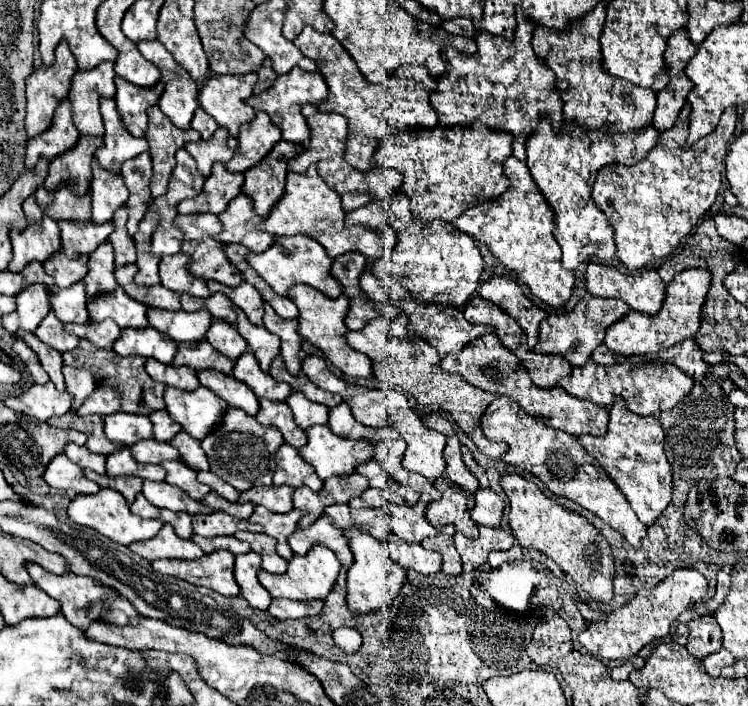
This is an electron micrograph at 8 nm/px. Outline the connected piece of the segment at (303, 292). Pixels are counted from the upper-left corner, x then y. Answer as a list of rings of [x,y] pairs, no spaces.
[[[295,285],[295,287],[291,287],[287,291],[287,297],[299,309],[297,333],[301,335],[301,339],[305,339],[313,347],[321,349],[325,353],[325,357],[337,369],[341,369],[345,375],[349,375],[349,377],[371,377],[373,371],[371,371],[371,363],[369,363],[367,355],[357,353],[355,349],[347,347],[347,343],[345,343],[347,327],[345,327],[343,319],[345,319],[345,315],[349,311],[349,299],[345,299],[345,295],[341,295],[339,299],[331,299],[331,297],[325,297],[321,291],[309,287],[309,285]]]

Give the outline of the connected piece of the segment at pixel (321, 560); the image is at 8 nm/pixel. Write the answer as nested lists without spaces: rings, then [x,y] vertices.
[[[313,547],[307,555],[303,557],[293,557],[289,561],[289,567],[285,573],[281,575],[267,575],[267,571],[259,571],[259,583],[269,591],[271,597],[285,597],[285,599],[297,599],[297,601],[305,601],[305,599],[321,599],[325,601],[325,597],[329,595],[337,573],[339,573],[341,565],[335,559],[333,551],[327,551],[327,547]]]

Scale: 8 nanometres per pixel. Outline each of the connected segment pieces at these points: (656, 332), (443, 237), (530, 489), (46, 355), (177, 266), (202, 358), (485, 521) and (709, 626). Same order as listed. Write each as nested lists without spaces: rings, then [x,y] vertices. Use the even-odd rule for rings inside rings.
[[[685,269],[673,277],[667,285],[667,297],[657,315],[645,315],[639,311],[629,311],[619,323],[613,323],[606,331],[605,345],[619,355],[635,355],[635,353],[655,353],[659,349],[669,349],[683,339],[695,337],[699,329],[699,315],[703,309],[703,299],[711,287],[711,273],[707,269]]]
[[[395,193],[385,201],[367,203],[345,217],[347,225],[365,225],[365,227],[393,227],[399,235],[397,245],[385,257],[375,263],[375,275],[379,279],[393,277],[397,279],[415,301],[419,303],[439,303],[443,307],[463,307],[475,293],[477,281],[483,273],[483,257],[475,245],[475,241],[467,235],[459,235],[449,223],[419,223],[411,209],[409,199],[403,193]]]
[[[505,475],[501,487],[509,499],[509,527],[521,547],[535,547],[543,555],[551,557],[569,575],[577,587],[581,587],[593,601],[609,603],[613,599],[613,553],[605,537],[587,523],[581,515],[563,509],[553,499],[545,497],[533,481],[521,475]]]
[[[19,331],[17,335],[37,353],[43,369],[47,371],[47,375],[51,377],[51,381],[55,383],[55,387],[57,387],[59,391],[65,391],[65,379],[63,379],[63,375],[61,375],[61,367],[63,367],[61,353],[55,351],[53,347],[47,347],[45,343],[41,343],[41,341],[39,341],[33,333],[29,333],[29,331]]]
[[[183,253],[163,257],[161,265],[159,265],[159,273],[161,273],[163,287],[169,287],[171,291],[189,293],[189,295],[203,297],[203,299],[211,297],[207,283],[201,279],[195,279],[187,271],[187,255],[183,255]]]
[[[207,341],[199,343],[199,347],[179,347],[179,355],[173,359],[175,367],[191,367],[193,371],[203,369],[215,369],[221,373],[231,373],[233,363],[229,359],[223,359],[219,351],[215,351]]]
[[[479,487],[479,491],[475,493],[475,507],[471,509],[471,519],[477,525],[499,527],[503,507],[505,503],[497,493],[493,493],[489,487]]]
[[[703,615],[695,617],[687,623],[689,627],[689,641],[687,641],[687,651],[695,659],[705,659],[711,653],[717,653],[721,649],[719,643],[719,625],[715,623],[713,615]]]

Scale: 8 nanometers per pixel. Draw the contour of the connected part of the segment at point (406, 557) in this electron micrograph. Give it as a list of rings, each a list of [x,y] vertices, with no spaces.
[[[391,535],[385,545],[389,549],[389,557],[403,569],[413,569],[423,575],[431,575],[441,569],[441,555],[437,551],[427,551],[417,543],[407,545],[401,539],[395,539],[395,535]]]

